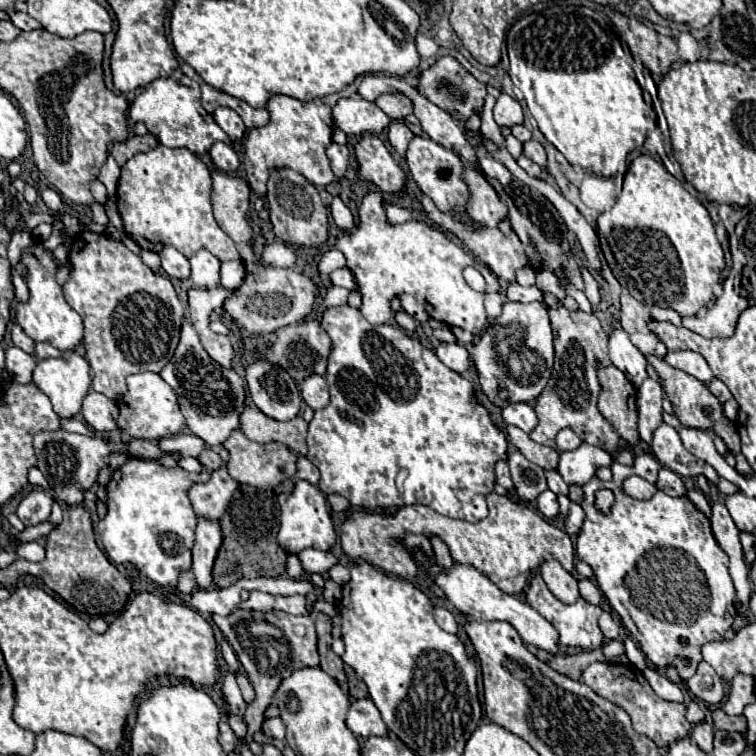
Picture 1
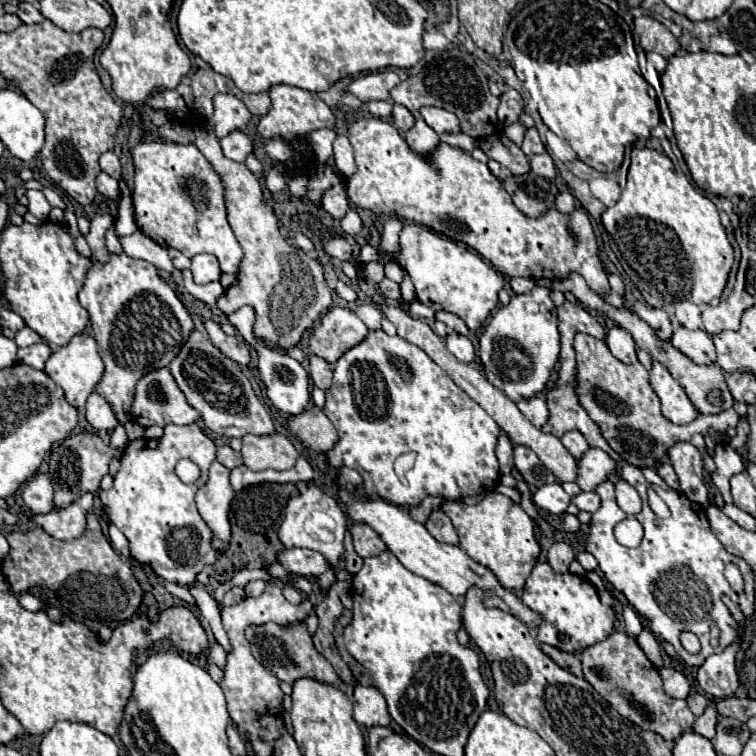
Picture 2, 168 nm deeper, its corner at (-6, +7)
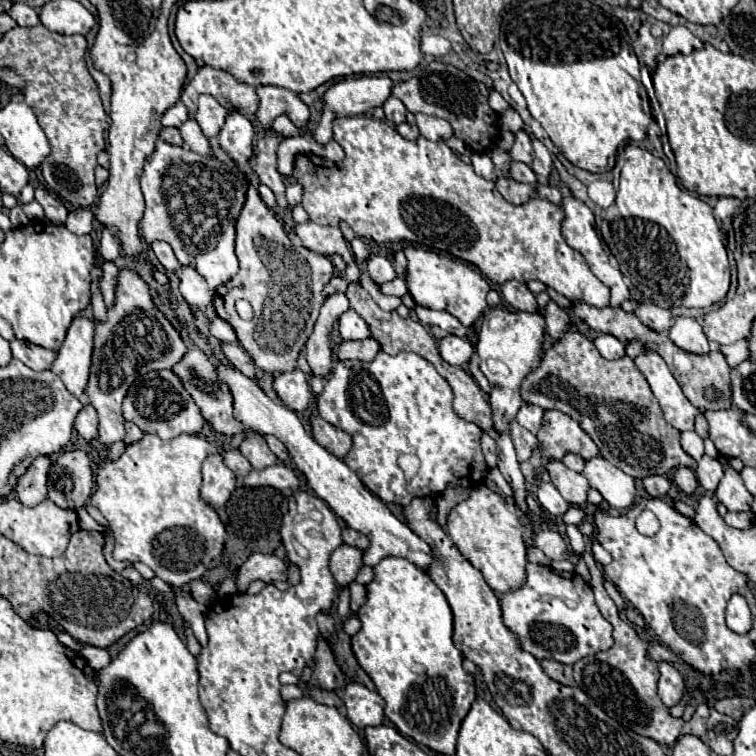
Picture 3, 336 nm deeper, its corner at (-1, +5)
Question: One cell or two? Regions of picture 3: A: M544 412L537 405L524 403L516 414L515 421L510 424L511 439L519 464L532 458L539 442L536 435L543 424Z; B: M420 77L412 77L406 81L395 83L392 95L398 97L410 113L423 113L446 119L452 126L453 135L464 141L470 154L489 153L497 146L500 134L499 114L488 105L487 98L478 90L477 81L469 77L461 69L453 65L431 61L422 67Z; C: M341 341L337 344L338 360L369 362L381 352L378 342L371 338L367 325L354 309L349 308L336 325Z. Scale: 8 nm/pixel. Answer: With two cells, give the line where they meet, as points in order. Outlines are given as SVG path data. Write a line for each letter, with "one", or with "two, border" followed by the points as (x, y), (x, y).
A: two, border (515, 421), (525, 427), (535, 435)
B: one
C: two, border (370, 338), (355, 340), (341, 340)

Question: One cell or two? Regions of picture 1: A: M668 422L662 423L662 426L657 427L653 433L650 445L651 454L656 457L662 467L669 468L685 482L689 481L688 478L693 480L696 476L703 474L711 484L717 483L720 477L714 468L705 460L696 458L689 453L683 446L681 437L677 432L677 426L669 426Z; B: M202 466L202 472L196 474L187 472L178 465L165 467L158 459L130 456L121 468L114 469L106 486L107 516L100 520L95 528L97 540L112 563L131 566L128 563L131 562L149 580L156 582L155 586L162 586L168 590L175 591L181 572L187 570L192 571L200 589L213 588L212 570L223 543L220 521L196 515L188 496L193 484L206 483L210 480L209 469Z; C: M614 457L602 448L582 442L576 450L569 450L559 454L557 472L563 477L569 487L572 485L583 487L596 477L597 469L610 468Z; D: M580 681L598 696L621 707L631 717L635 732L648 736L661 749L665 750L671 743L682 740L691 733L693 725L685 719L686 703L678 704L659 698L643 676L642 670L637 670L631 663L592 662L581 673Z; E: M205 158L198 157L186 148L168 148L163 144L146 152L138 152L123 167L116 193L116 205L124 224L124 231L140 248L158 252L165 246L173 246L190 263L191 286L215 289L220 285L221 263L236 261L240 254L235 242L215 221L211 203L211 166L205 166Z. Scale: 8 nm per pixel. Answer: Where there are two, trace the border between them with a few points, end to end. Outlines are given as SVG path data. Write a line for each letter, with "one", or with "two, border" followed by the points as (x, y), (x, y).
A: one
B: two, border (196, 515), (193, 542), (190, 569)
C: one
D: one
E: two, border (190, 259), (199, 249), (206, 249), (220, 263)

